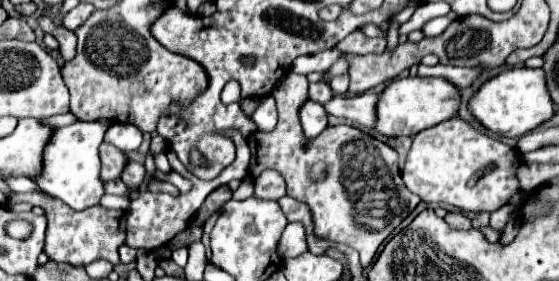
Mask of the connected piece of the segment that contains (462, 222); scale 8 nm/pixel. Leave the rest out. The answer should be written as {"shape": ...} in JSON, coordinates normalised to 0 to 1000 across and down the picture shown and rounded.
{"shape":[[[818,751],[800,758],[800,765],[796,765],[796,786],[800,786],[800,801],[810,808],[810,815],[839,815],[839,808],[843,808],[839,772],[832,772],[832,765],[818,758]]]}

